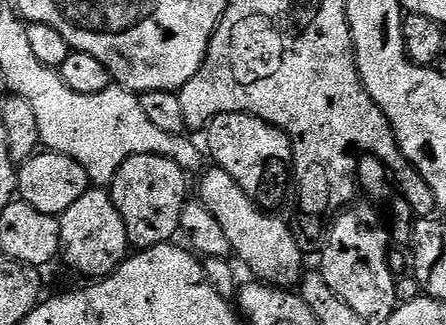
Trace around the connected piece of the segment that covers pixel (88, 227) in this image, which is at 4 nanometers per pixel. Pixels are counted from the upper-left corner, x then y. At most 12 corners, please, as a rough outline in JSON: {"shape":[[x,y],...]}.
{"shape":[[107,189],[59,215],[62,262],[88,280],[129,257]]}

